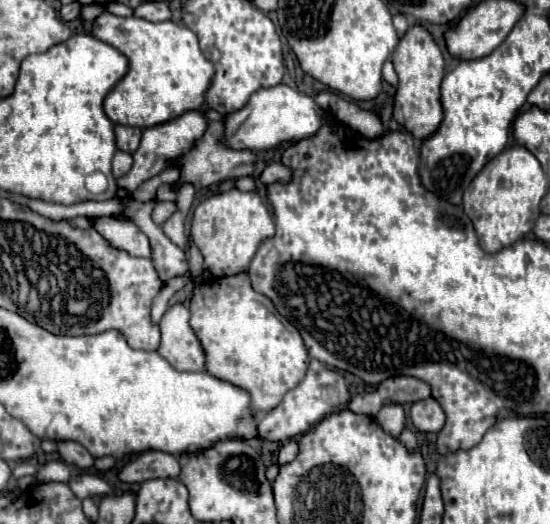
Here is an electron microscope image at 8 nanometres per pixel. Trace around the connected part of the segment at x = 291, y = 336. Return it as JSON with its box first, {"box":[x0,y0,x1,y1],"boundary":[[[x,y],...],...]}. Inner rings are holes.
{"box":[190,273,308,413],"boundary":[[[248,273],[202,283],[190,299],[192,329],[206,351],[206,371],[252,393],[252,409],[266,413],[306,375],[308,349],[302,335],[276,311],[274,303],[252,289]]]}

